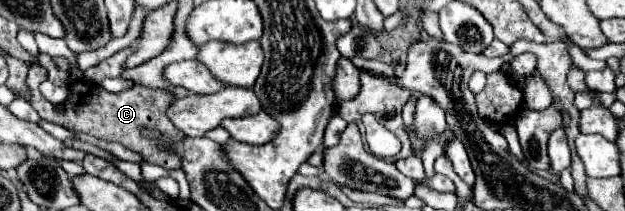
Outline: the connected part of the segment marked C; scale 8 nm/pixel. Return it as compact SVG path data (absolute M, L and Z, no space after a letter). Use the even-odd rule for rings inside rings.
M33 66L27 74L27 86L31 90L31 104L33 108L39 112L41 118L61 124L67 130L73 132L85 132L91 134L95 138L107 140L107 142L119 142L129 150L139 152L147 162L151 164L159 164L163 168L179 168L181 160L177 160L177 152L173 152L173 148L169 148L169 144L173 144L173 140L183 140L185 134L181 134L171 120L167 120L167 110L173 104L175 96L169 90L161 90L161 88L149 88L149 86L133 86L129 90L123 90L119 94L111 94L105 88L79 80L79 82L71 82L69 84L69 96L63 104L51 104L49 100L43 98L43 94L39 92L39 84L47 80L47 70L41 66ZM145 130L155 130L159 134L159 140L155 138L145 138L143 132Z

